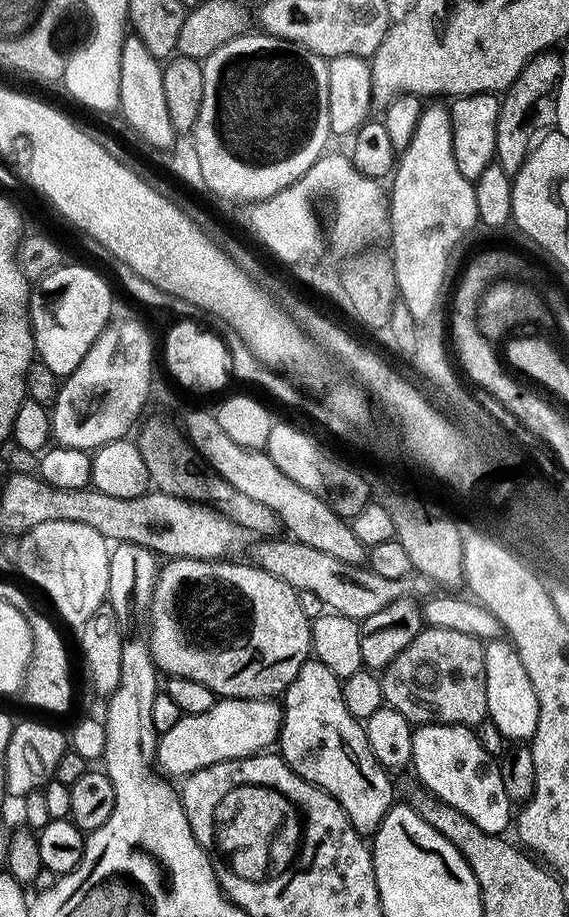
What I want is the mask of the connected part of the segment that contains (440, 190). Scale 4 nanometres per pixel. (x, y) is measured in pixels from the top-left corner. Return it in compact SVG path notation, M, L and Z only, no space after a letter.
M432 102L421 109L414 134L407 146L401 149L394 168L392 188L389 189L389 235L392 242L390 255L395 272L399 299L413 319L422 324L436 310L446 278L448 256L458 242L477 224L477 207L473 181L462 176L453 152L453 135L449 107Z

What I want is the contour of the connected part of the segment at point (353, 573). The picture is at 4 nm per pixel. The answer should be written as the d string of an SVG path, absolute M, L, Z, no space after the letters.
M260 538L255 542L257 544L250 556L251 563L266 570L266 574L274 574L274 578L282 578L282 582L299 593L309 592L322 598L327 611L337 612L351 620L370 618L370 614L386 610L390 602L428 598L434 592L432 580L426 576L411 574L402 578L382 578L382 575L372 572L368 566L342 562L331 554L314 550L314 546L306 546L291 538Z

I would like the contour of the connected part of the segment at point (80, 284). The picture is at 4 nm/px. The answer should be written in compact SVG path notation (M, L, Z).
M64 262L35 281L28 298L28 313L32 319L32 333L38 360L49 367L55 376L63 378L69 376L74 370L78 370L78 362L86 358L86 350L94 346L94 342L113 319L112 288L94 269L87 268L84 264Z

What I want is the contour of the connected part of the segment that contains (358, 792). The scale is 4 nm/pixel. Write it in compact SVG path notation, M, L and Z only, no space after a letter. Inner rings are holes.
M309 658L298 670L294 682L282 694L282 711L284 721L280 723L279 755L296 771L302 779L318 786L326 794L330 794L342 806L346 818L361 834L375 833L382 818L394 803L392 797L392 780L389 773L374 758L370 750L370 742L364 733L363 723L355 720L346 710L342 702L342 681L314 658Z

